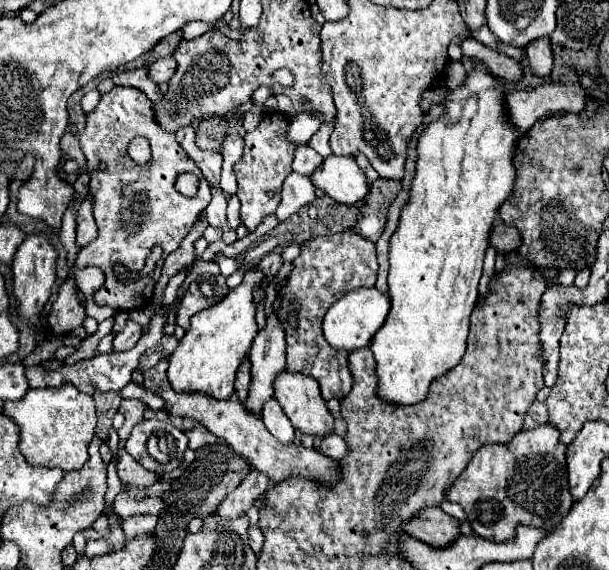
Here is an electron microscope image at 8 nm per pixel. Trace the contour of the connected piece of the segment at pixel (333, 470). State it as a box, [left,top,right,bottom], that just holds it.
[143,359,337,485]

